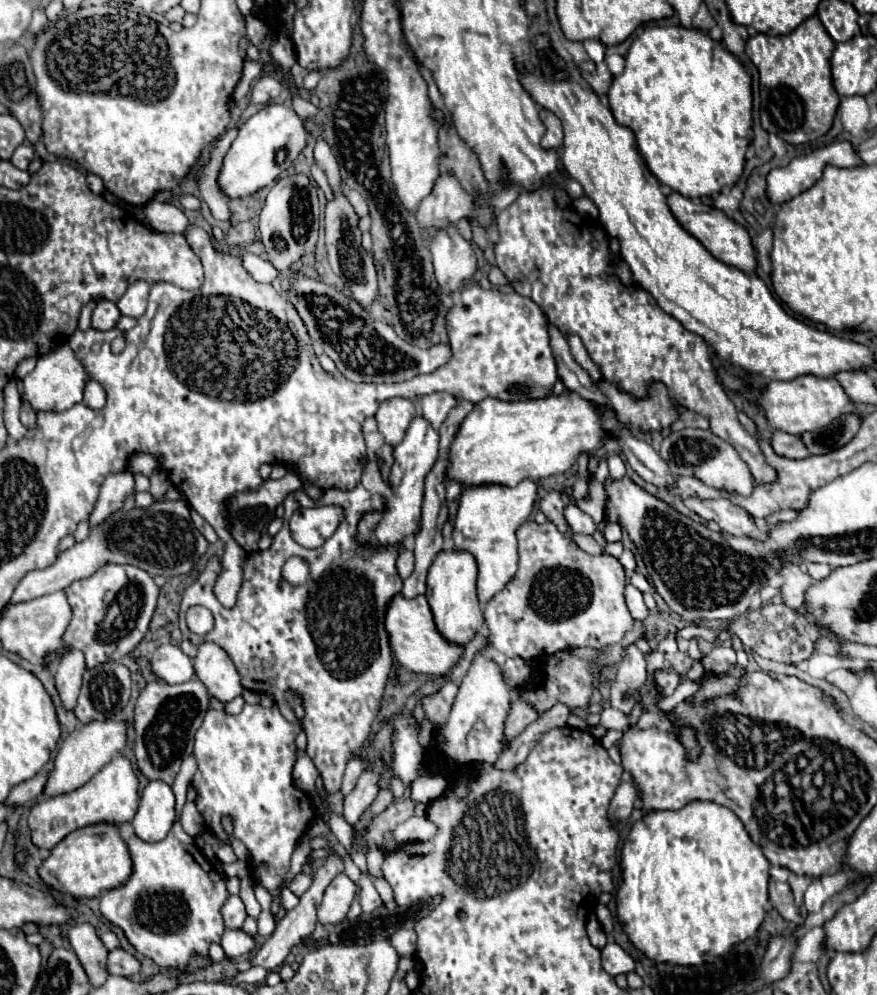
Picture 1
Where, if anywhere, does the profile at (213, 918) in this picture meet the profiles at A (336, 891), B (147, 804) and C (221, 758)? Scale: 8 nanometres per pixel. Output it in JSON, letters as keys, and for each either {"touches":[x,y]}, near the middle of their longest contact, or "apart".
{"A":"apart","B":{"touches":[171,825]},"C":{"touches":[196,767]}}

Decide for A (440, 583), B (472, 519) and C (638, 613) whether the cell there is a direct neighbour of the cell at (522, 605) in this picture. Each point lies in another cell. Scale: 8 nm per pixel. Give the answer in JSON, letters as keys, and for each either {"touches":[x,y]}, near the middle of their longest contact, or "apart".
{"A":{"touches":[483,617]},"B":{"touches":[517,564]},"C":{"touches":[625,602]}}

